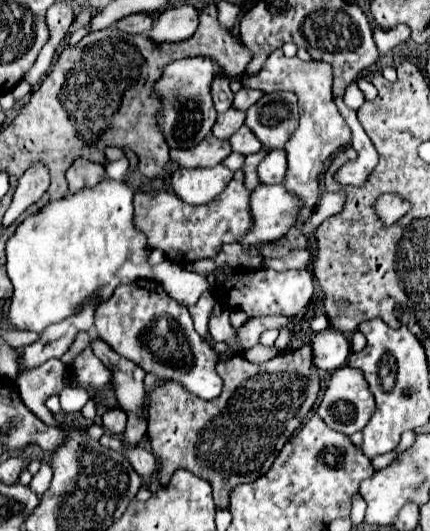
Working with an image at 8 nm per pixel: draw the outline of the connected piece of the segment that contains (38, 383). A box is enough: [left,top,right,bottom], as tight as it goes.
[17,358,65,426]

